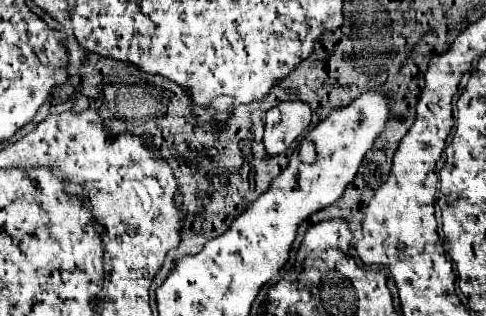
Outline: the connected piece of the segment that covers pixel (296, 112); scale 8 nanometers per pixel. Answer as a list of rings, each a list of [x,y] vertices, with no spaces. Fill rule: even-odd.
[[[281,101],[265,117],[265,149],[269,155],[285,153],[289,145],[307,129],[311,107],[303,101]]]

